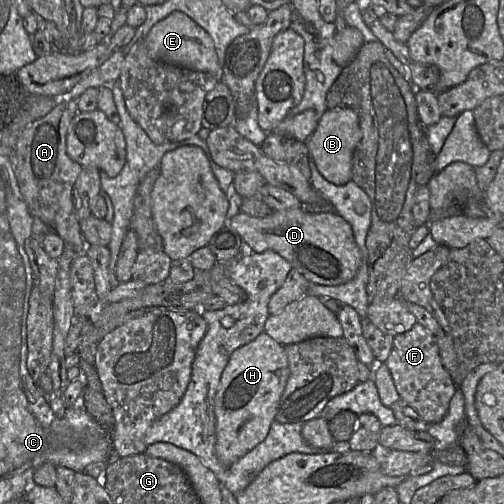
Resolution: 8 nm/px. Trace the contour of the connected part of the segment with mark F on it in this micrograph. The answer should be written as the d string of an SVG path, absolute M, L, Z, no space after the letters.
M416 322L409 331L394 336L392 349L385 364L391 372L400 397L428 424L441 422L459 387L442 364L436 336Z

